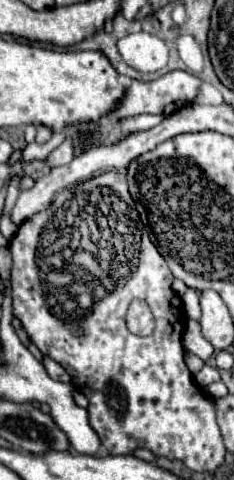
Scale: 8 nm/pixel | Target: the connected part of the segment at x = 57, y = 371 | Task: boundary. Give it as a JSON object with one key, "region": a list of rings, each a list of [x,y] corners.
{"region":[[[44,356],[44,358],[42,358],[42,364],[44,364],[44,368],[48,370],[48,376],[50,376],[50,378],[58,378],[60,382],[70,382],[70,376],[66,374],[66,370],[64,370],[60,364],[56,364],[50,356]]]}

